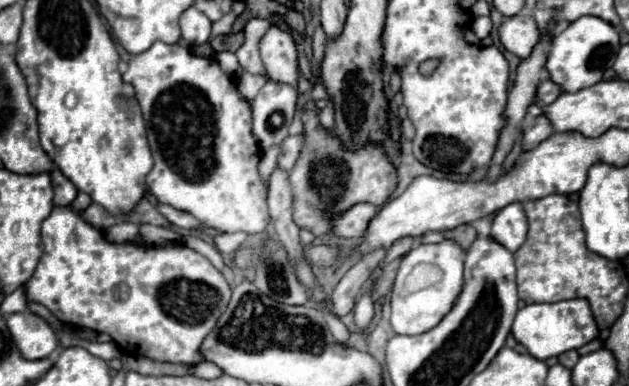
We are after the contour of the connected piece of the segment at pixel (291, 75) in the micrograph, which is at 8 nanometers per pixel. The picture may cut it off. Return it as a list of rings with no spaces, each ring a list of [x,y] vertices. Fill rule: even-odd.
[[[270,27],[260,39],[260,55],[266,73],[272,81],[296,87],[298,59],[296,59],[296,45],[290,33],[280,31],[278,27]]]

